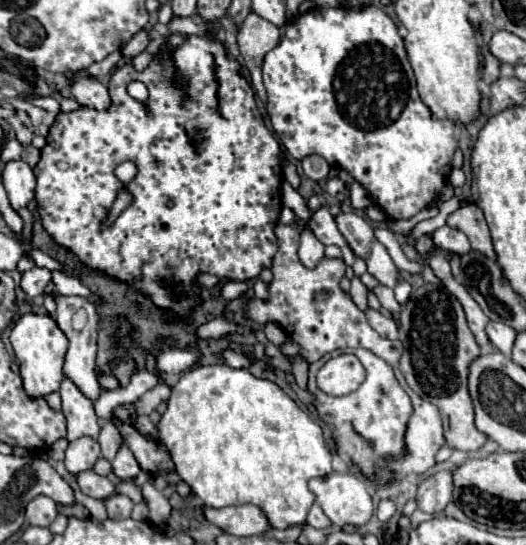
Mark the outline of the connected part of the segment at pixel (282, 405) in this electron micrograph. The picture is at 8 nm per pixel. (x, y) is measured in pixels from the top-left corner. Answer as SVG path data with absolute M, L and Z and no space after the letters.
M228 365L194 367L182 373L178 385L172 387L158 433L172 455L176 473L192 487L204 505L258 505L274 529L302 525L314 503L308 481L332 471L332 453L326 447L320 425L316 425L276 383L256 379L246 369L232 369Z

